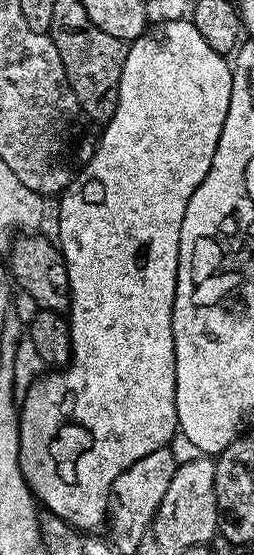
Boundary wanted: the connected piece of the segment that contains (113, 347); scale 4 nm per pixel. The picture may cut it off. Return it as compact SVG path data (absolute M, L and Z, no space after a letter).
M193 20L180 22L160 22L151 24L146 32L141 33L136 40L129 42L126 50L126 58L124 59L124 71L120 75L120 83L118 84L118 102L116 103L116 111L112 115L112 119L105 122L102 138L97 138L94 154L90 162L83 164L77 172L73 174L72 180L65 189L62 190L58 201L58 237L57 244L62 250L62 258L68 267L68 283L70 284L70 308L68 310L68 320L70 322L70 334L72 335L72 351L70 352L69 365L59 368L57 371L43 372L38 380L32 383L30 390L21 398L20 408L18 410L18 418L20 419L20 471L24 473L24 479L28 483L28 487L34 492L34 500L47 513L55 513L60 515L60 519L64 519L68 524L79 531L98 531L98 528L105 526L108 521L108 510L110 508L112 483L116 483L118 476L128 467L132 467L132 463L136 463L136 459L144 459L144 455L152 455L152 451L167 448L171 444L174 433L179 432L178 416L176 415L176 351L174 350L174 332L172 331L172 315L174 314L174 296L176 295L176 279L178 278L178 256L180 255L180 227L184 223L184 211L188 207L188 199L192 199L192 195L196 191L196 187L200 187L200 183L204 179L204 175L208 175L208 171L212 167L212 155L216 155L216 143L220 143L220 131L224 127L224 119L228 119L228 103L232 95L232 75L230 74L232 65L223 54L212 51L212 47L208 47L208 43L204 43L200 31L196 31Z

